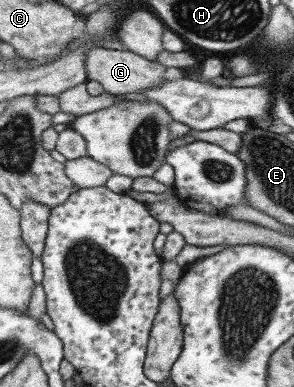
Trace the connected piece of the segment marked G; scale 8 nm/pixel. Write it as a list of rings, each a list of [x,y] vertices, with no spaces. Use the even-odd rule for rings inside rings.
[[[91,48],[85,50],[85,74],[86,79],[98,81],[105,92],[114,95],[123,95],[125,93],[144,93],[145,90],[156,88],[164,79],[163,73],[165,66],[155,62],[140,58],[139,55],[133,55],[128,51]]]

